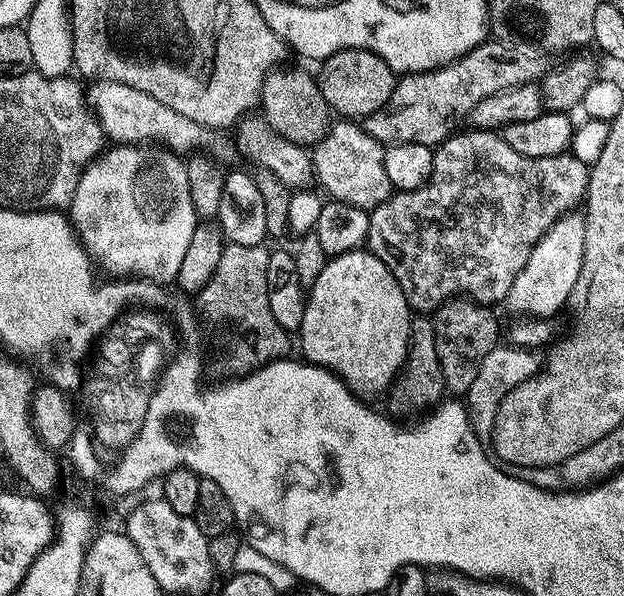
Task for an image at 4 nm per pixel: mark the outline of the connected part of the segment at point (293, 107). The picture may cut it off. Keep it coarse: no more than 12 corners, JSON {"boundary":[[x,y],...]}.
{"boundary":[[270,72],[260,115],[286,140],[316,146],[331,127],[317,77]]}

